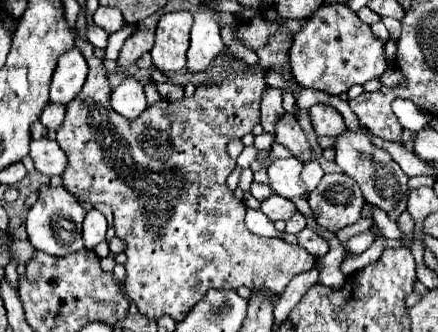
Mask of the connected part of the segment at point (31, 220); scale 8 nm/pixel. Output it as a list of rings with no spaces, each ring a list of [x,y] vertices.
[[[46,183],[38,189],[38,193],[40,193],[38,201],[30,207],[26,215],[26,231],[30,243],[38,251],[44,251],[48,255],[58,255],[58,257],[82,249],[84,247],[82,221],[86,217],[86,209],[62,185],[52,187],[50,183]]]

